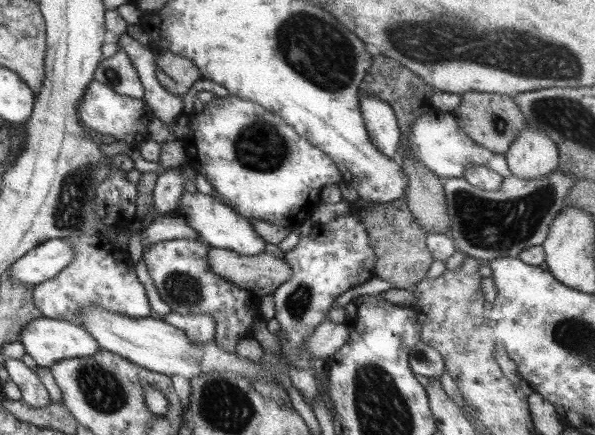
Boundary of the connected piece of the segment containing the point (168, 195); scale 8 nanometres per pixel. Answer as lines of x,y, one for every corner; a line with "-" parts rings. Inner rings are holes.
183,165
167,169
156,180
153,197
153,211
170,217
170,213
177,209
183,191
185,191
185,175

